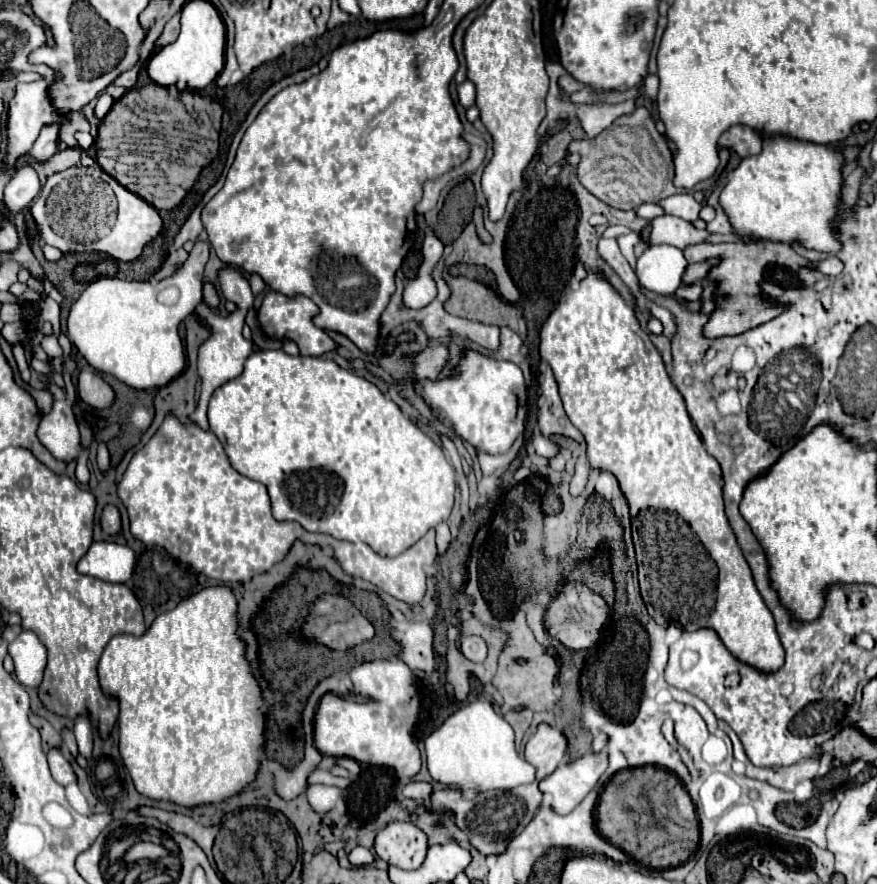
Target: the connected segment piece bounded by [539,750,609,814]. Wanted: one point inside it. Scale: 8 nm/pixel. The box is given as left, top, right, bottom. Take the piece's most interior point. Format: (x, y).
(570, 782)

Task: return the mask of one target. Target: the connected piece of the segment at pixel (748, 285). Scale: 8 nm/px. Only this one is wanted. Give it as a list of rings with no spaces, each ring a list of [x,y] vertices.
[[[727,242],[727,244],[695,244],[685,248],[687,262],[699,262],[705,258],[721,258],[719,268],[711,270],[707,280],[719,280],[717,288],[717,310],[705,326],[705,336],[735,336],[747,328],[755,328],[775,318],[783,308],[777,308],[773,300],[761,300],[759,284],[765,280],[765,272],[771,266],[781,266],[785,270],[799,270],[807,264],[807,258],[799,256],[789,244],[745,244],[745,242]]]

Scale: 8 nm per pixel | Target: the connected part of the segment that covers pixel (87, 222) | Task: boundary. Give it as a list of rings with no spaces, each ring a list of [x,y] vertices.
[[[75,166],[51,174],[47,178],[47,184],[37,196],[37,204],[31,206],[31,212],[35,216],[39,236],[47,244],[59,248],[61,252],[105,252],[121,262],[137,260],[143,254],[143,248],[163,232],[163,220],[159,212],[143,198],[123,188],[115,178],[105,174],[99,166],[95,168]]]

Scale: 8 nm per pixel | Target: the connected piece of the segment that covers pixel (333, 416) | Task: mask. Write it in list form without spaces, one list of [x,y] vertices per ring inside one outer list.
[[[257,350],[247,358],[239,378],[213,392],[207,416],[231,466],[267,488],[277,520],[295,520],[309,532],[365,542],[379,556],[393,558],[451,514],[457,486],[455,470],[445,452],[405,418],[377,386],[331,360],[289,356],[283,350]]]

